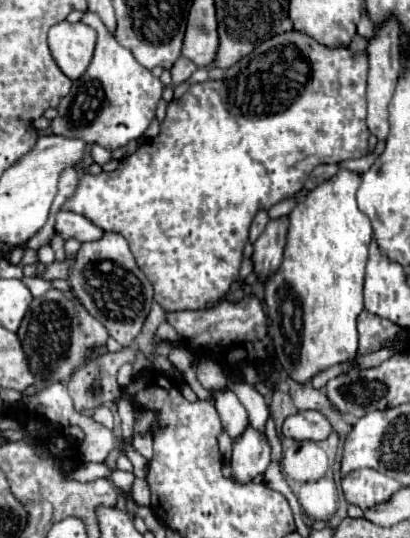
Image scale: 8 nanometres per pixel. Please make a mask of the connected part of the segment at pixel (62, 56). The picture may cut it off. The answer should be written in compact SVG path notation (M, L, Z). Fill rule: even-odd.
M61 21L49 29L49 51L69 79L79 79L91 63L95 31L87 25Z

